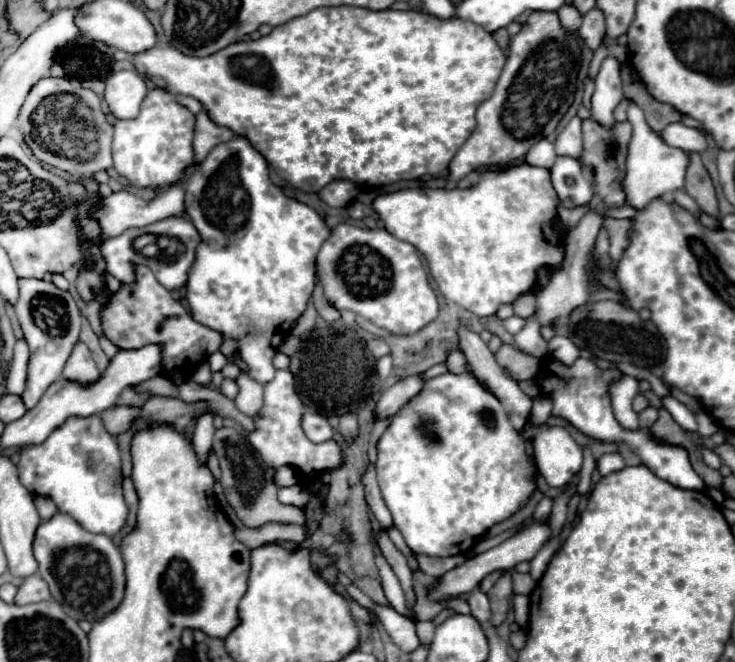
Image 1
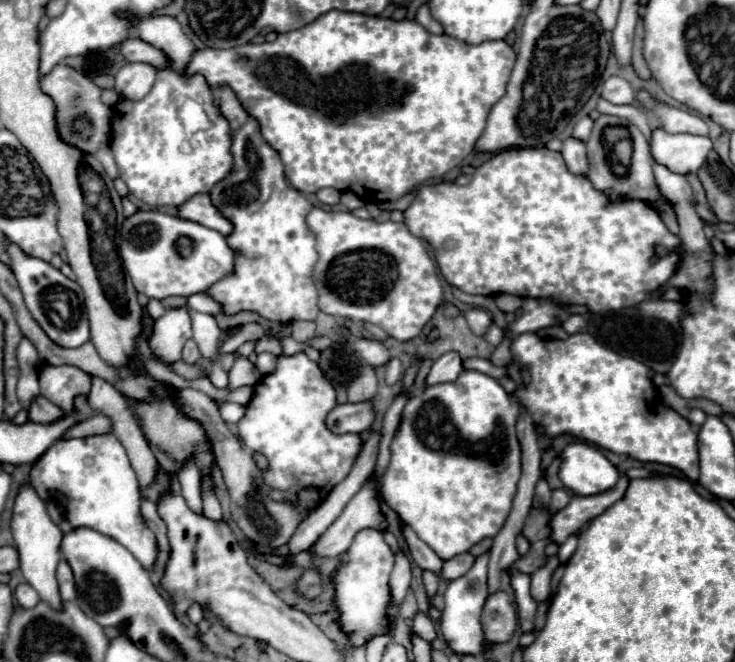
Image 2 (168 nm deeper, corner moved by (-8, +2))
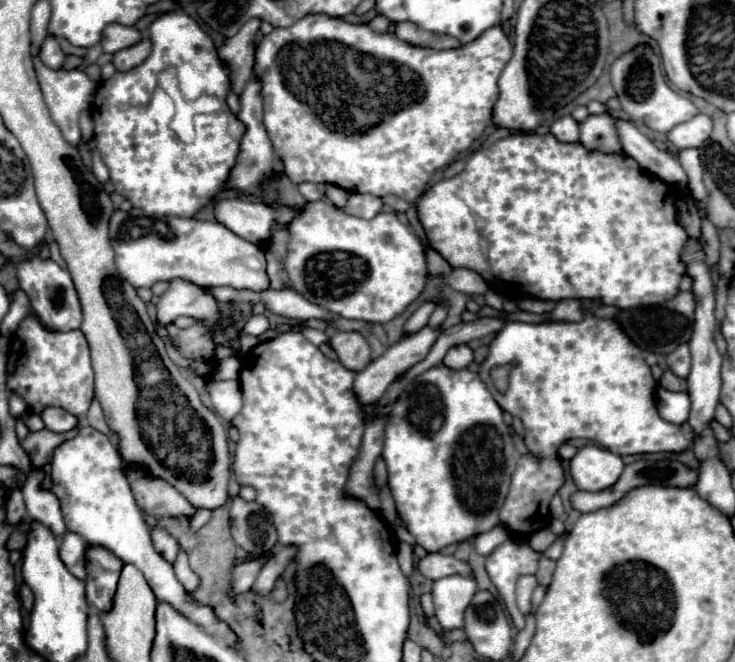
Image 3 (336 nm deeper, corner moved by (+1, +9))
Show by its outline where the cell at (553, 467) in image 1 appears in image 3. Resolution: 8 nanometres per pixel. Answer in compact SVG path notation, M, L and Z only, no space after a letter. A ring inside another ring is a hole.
M585 444L577 450L577 454L569 460L569 472L579 490L599 492L615 484L615 480L623 472L621 456L595 446Z

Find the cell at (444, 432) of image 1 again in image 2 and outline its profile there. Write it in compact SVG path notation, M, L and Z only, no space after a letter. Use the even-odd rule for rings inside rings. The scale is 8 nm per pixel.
M464 371L464 375L460 375L460 379L456 383L430 385L420 395L408 399L408 403L406 403L406 407L402 411L400 425L398 425L398 429L394 433L394 439L392 439L392 445L390 445L390 451L392 451L390 465L388 465L386 473L382 475L382 499L444 561L448 561L448 559L452 559L452 557L456 557L460 553L466 553L472 545L476 545L484 537L494 537L502 529L502 525L504 525L504 521L508 517L508 511L512 507L512 499L516 495L516 485L518 485L518 479L520 479L520 445L518 445L518 439L516 439L516 429L514 429L516 419L518 419L518 413L512 407L512 403L508 399L508 393L502 389L502 385L496 379L492 379L492 377L484 375L484 373L478 373L478 371Z

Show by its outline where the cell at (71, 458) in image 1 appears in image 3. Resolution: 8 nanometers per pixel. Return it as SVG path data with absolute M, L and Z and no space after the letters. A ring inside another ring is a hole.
M83 426L75 438L59 444L51 458L51 482L51 492L61 502L61 512L69 532L83 536L83 540L87 540L89 544L109 548L127 564L135 564L135 568L143 572L149 588L155 592L159 600L183 612L189 620L203 626L205 632L219 638L225 646L233 646L233 632L223 622L215 620L213 610L209 606L195 606L189 600L189 594L175 578L173 566L167 564L167 560L163 560L159 552L155 552L155 546L151 544L149 536L149 526L139 506L135 504L131 486L125 478L123 460L119 460L119 452L105 434L97 432L91 426Z

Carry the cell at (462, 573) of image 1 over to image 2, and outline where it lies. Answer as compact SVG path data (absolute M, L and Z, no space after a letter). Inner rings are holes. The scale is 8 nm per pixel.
M622 475L618 485L610 491L604 491L604 493L592 495L592 497L580 497L580 495L572 497L572 501L552 517L552 521L550 521L552 537L550 539L556 543L564 543L568 535L578 533L580 527L584 527L588 521L592 521L594 517L604 513L618 499L622 499L628 489L628 483L630 483L630 479L626 475Z

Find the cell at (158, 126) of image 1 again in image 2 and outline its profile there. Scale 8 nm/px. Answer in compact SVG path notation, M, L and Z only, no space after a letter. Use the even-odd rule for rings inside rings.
M160 15L160 17L148 17L148 19L140 19L140 21L138 21L138 25L136 25L136 29L134 29L134 35L140 35L140 39L144 39L144 41L146 41L146 43L152 43L152 45L154 45L154 47L156 47L156 49L160 49L160 51L164 51L164 53L166 53L166 57L168 57L168 63L170 63L170 67L168 67L168 68L167 68L167 69L164 69L164 70L158 70L158 71L157 71L157 77L156 77L156 78L157 78L157 79L156 79L156 80L157 80L157 81L159 81L159 83L154 83L154 87L152 87L152 89L150 89L150 93L148 93L148 95L146 95L146 97L144 97L144 99L140 99L140 101L128 101L128 99L118 99L118 103L116 103L116 105L114 105L114 107L112 107L112 133L110 133L110 149L112 149L112 153L114 153L114 161L116 161L116 165L118 165L118 177L120 177L120 179L122 179L122 181L124 181L124 183L126 183L126 187L128 187L128 191L130 191L130 193L132 193L132 195L134 195L134 197L136 197L136 199L140 199L140 201L144 201L144 203L146 203L146 205L150 205L150 207L180 207L180 205L184 205L184 203L186 203L186 201L188 201L188 199L190 199L190 197L194 197L194 195L198 195L198 193L210 193L210 191L212 191L212 187L214 187L214 185L216 185L216 183L218 183L218 181L222 181L222 179L224 179L224 177L226 177L226 175L228 175L228 173L230 173L230 169L232 169L232 153L230 153L230 145L232 145L232 139L230 139L230 123L228 123L228 119L224 119L224 117L222 117L222 115L220 115L220 111L218 111L218 109L214 109L214 105L212 105L212 91L210 91L210 87L208 87L208 85L206 85L206 79L204 79L204 77L202 77L202 75L190 75L190 77L188 77L188 75L186 75L186 67L188 67L188 63L190 63L190 59L192 59L192 55L194 55L194 51L196 51L196 47L194 47L194 43L192 43L192 39L190 39L190 37L188 37L188 35L186 35L186 33L184 33L184 31L182 31L182 27L180 27L180 23L178 23L178 21L176 21L176 19L174 19L174 17L166 17L166 15ZM186 97L196 97L196 99L202 99L202 101L206 101L206 112L205 112L205 110L204 110L204 106L203 106L203 104L202 104L202 103L201 103L201 102L199 102L199 101L198 101L198 100L196 100L196 99L193 99L193 98L187 98L187 99L186 99ZM184 99L186 99L186 100L185 100L185 102L184 102L184 105L183 105L183 106L182 106L182 107L181 107L181 109L180 109L180 105L182 105L182 101L184 101ZM178 111L179 111L179 113L178 113ZM207 113L208 113L208 115L210 115L210 119L212 119L212 121L214 121L214 125L213 125L213 123L212 123L212 121L210 121L210 119L209 119L209 117L208 117L208 115L207 115Z

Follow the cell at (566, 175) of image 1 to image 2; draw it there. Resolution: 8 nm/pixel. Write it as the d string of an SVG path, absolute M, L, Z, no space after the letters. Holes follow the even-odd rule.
M566 137L564 147L562 147L562 157L564 157L564 161L572 173L582 173L582 175L588 173L584 141L578 141L574 137Z

